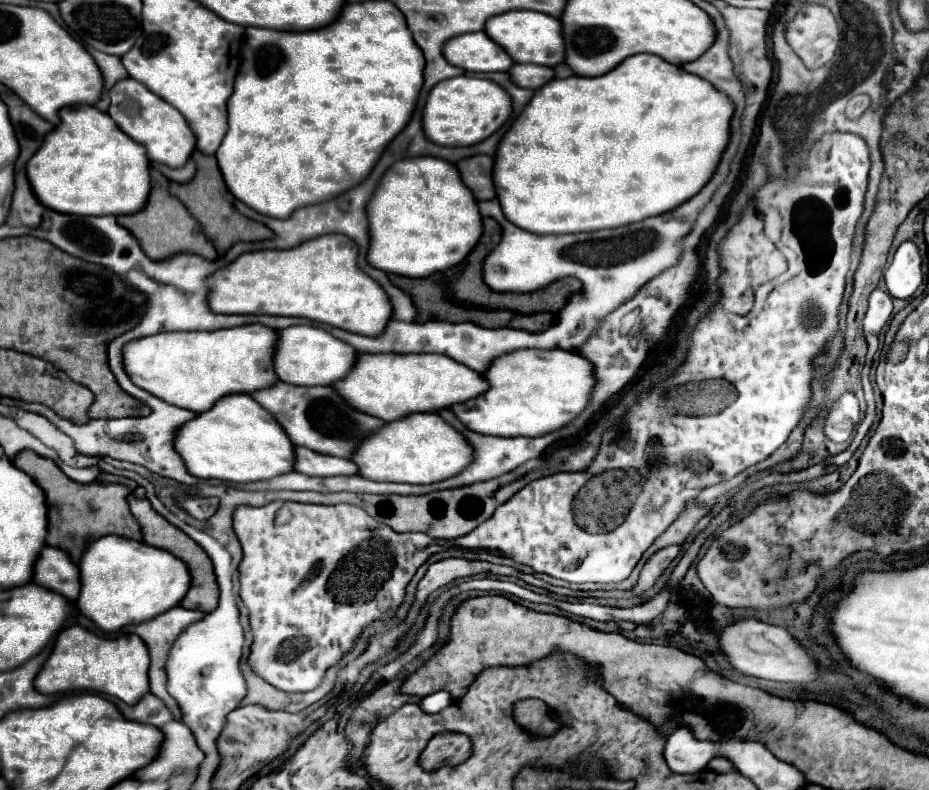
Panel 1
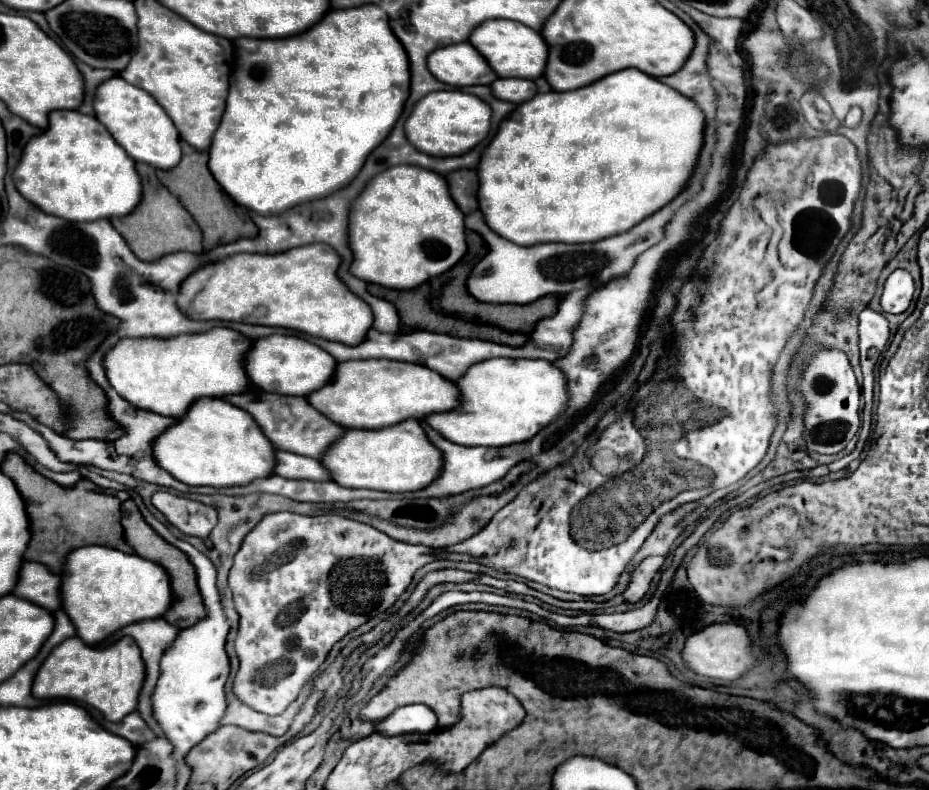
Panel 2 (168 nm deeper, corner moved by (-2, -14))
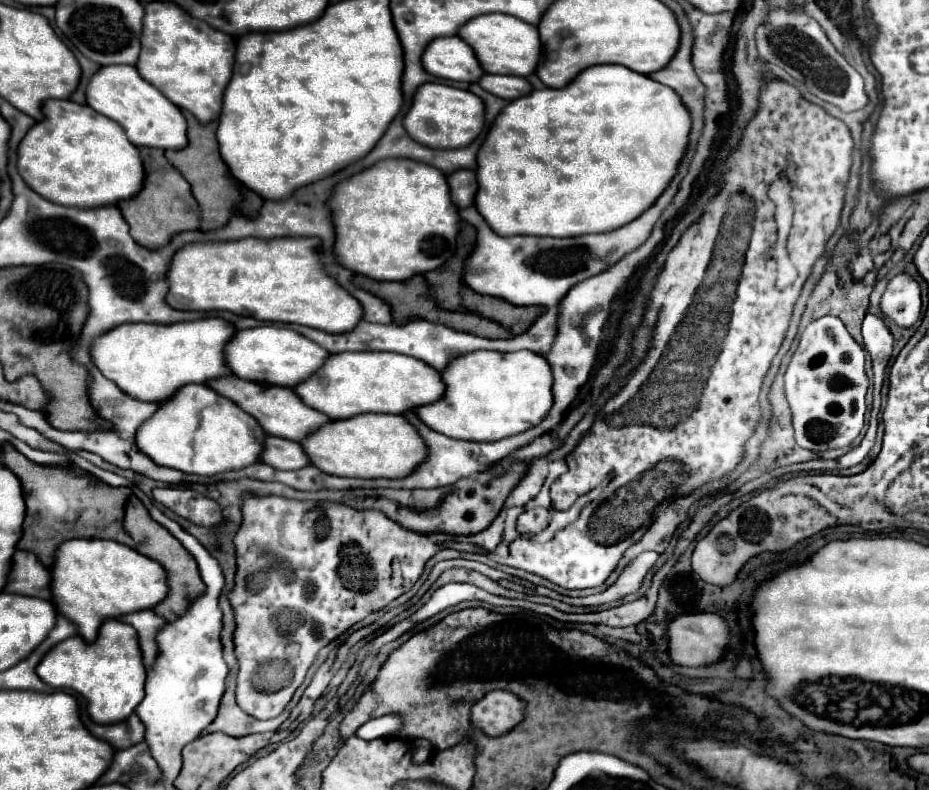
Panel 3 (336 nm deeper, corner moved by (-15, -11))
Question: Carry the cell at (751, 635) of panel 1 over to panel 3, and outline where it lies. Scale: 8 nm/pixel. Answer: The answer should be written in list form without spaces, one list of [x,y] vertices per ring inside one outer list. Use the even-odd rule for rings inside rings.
[[[683,611],[683,613],[677,613],[667,625],[667,641],[669,641],[667,653],[675,665],[699,667],[699,665],[715,663],[723,655],[723,647],[729,645],[729,639],[731,635],[729,635],[727,621],[715,613]]]

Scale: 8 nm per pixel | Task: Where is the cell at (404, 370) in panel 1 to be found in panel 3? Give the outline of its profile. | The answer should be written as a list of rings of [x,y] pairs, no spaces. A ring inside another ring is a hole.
[[[335,353],[327,357],[315,377],[309,377],[303,385],[295,385],[293,391],[299,393],[305,405],[327,413],[331,419],[349,419],[361,413],[399,415],[417,405],[433,403],[443,397],[445,385],[435,369],[413,357],[399,353]]]

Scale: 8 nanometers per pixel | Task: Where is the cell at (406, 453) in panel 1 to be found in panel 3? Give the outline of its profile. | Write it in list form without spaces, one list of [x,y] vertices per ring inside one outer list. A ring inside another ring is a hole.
[[[361,413],[359,417],[349,417],[347,421],[327,421],[311,437],[305,437],[301,443],[313,467],[323,469],[329,475],[343,477],[405,477],[411,473],[419,461],[423,461],[423,441],[403,417],[387,413]]]

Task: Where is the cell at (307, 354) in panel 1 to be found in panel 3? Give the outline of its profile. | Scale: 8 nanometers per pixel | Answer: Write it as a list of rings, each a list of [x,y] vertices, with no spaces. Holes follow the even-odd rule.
[[[253,327],[253,329],[241,329],[231,337],[231,341],[223,349],[227,367],[233,375],[243,377],[247,381],[259,381],[279,387],[295,387],[301,381],[305,381],[311,373],[315,373],[325,357],[329,355],[325,349],[319,349],[313,341],[307,341],[307,337],[291,331],[291,329],[279,329],[279,327]]]

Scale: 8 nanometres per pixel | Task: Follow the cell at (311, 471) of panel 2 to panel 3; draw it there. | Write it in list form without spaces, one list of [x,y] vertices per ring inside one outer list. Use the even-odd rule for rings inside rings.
[[[267,437],[261,451],[261,461],[275,469],[301,469],[309,465],[309,457],[295,441],[283,441],[281,437]]]

